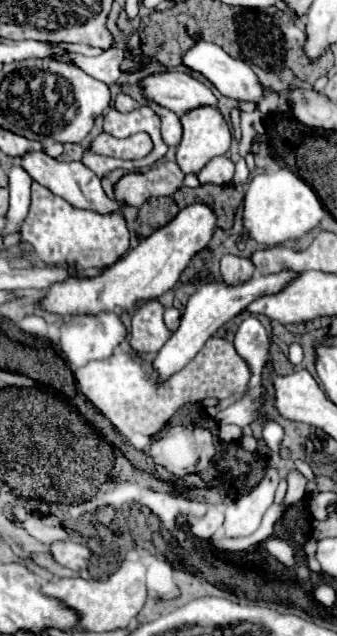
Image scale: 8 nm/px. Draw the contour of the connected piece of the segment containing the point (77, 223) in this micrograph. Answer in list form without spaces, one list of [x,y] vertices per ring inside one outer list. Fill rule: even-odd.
[[[33,182],[31,210],[21,230],[21,242],[31,244],[47,266],[67,264],[75,270],[107,268],[111,266],[111,258],[121,258],[129,250],[129,230],[119,214],[101,216],[91,210],[79,210],[45,186]]]

